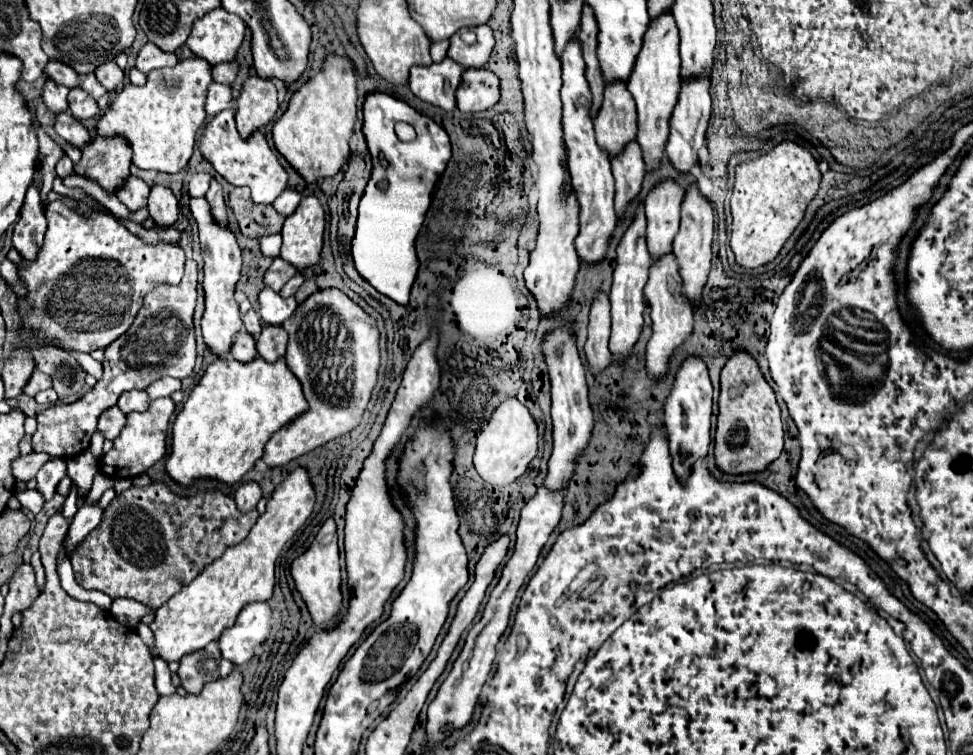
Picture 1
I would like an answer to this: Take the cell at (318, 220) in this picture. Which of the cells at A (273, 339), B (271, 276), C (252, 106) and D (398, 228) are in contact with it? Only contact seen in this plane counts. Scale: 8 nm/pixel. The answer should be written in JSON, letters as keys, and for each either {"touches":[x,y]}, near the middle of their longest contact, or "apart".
{"A":"apart","B":{"touches":[289,263]},"C":"apart","D":"apart"}

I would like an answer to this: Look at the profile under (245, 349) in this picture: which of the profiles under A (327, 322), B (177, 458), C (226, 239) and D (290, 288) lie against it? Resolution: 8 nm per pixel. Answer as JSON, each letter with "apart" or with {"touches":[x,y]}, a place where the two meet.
{"A":"apart","B":{"touches":[241,361]},"C":{"touches":[233,341]},"D":"apart"}

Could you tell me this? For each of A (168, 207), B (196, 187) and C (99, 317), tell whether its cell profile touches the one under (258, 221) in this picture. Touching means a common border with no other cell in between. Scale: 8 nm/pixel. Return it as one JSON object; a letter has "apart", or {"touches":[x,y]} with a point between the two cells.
{"A":"apart","B":"apart","C":"apart"}

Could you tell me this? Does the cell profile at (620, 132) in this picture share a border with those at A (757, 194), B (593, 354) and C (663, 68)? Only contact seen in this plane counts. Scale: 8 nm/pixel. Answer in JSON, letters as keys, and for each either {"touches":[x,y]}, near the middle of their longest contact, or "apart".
{"A":"apart","B":"apart","C":{"touches":[635,107]}}

